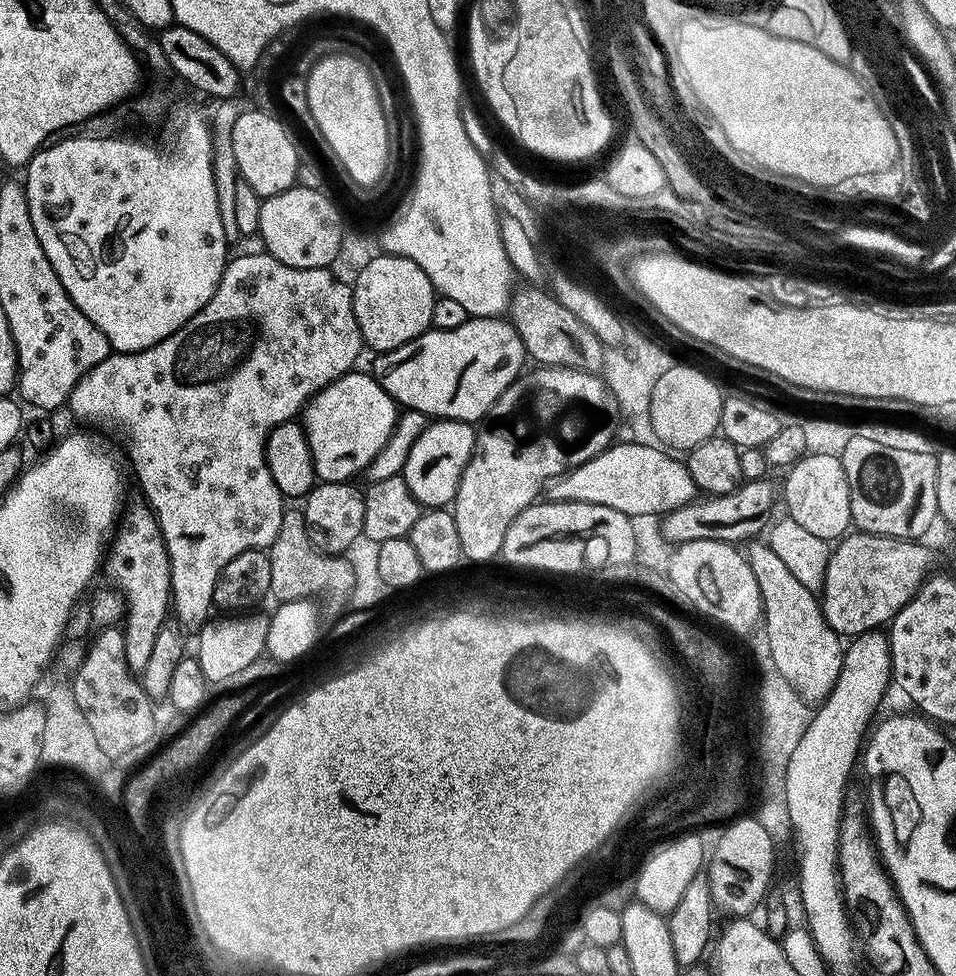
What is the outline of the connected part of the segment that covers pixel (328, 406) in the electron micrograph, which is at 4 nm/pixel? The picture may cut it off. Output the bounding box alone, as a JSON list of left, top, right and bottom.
[302,370,398,481]

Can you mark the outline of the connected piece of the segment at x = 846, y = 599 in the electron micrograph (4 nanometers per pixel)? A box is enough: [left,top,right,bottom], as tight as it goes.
[818,531,932,638]

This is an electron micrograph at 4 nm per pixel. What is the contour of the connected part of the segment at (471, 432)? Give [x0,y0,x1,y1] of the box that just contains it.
[402,419,477,509]

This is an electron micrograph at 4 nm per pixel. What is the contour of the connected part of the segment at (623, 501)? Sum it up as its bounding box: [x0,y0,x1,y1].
[546,442,698,517]

